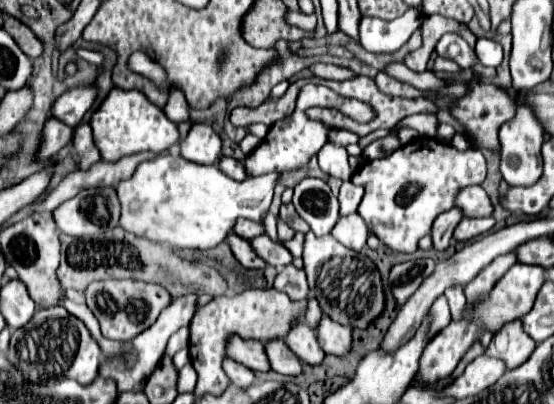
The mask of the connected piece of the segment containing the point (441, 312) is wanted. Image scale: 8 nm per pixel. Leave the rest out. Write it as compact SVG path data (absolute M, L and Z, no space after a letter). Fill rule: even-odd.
M439 296L433 302L433 306L431 306L429 312L433 314L433 326L429 328L429 330L433 330L433 334L441 332L451 322L451 312L449 312L449 304L447 304L447 298L445 296Z

